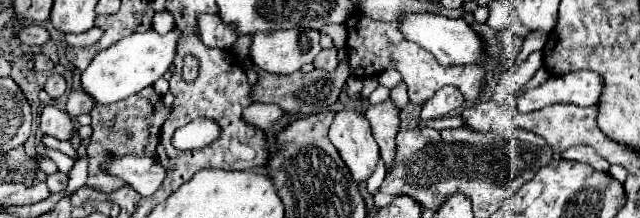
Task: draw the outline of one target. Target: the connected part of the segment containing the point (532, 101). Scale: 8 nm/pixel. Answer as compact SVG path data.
M577 70L563 76L549 76L547 82L523 92L517 98L519 112L533 112L553 102L569 102L577 106L593 106L599 102L603 78L593 70Z

